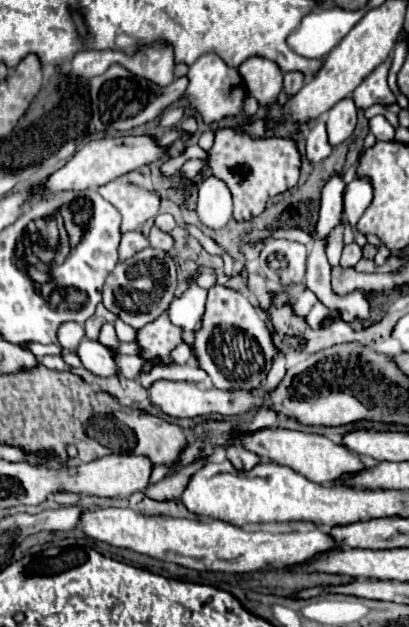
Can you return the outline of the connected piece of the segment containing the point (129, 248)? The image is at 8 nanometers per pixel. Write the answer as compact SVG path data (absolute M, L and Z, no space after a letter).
M131 230L125 232L121 238L121 246L119 246L119 260L131 258L137 250L143 250L147 246L147 238L141 234L141 230Z

